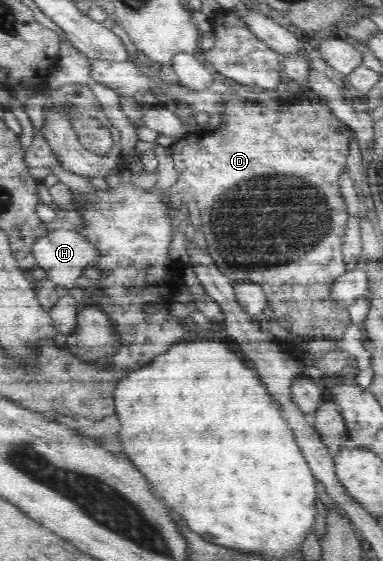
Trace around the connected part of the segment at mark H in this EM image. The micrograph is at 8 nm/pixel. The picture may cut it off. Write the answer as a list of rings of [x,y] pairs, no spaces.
[[[56,229],[39,236],[30,248],[37,266],[46,270],[59,290],[75,287],[76,276],[93,266],[98,255],[89,241],[71,230]]]

